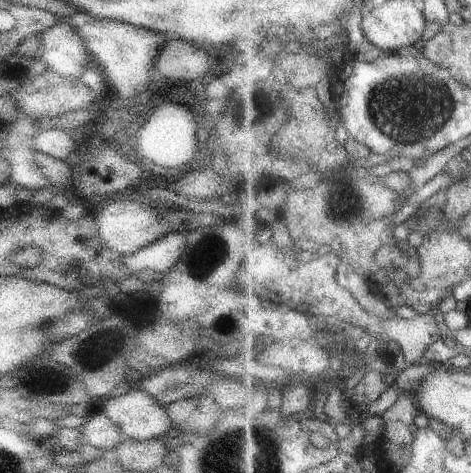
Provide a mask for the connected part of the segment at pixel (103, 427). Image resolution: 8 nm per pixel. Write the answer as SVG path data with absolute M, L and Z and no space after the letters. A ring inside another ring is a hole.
M102 412L89 417L85 427L80 431L83 443L104 451L115 450L124 440L122 431Z

